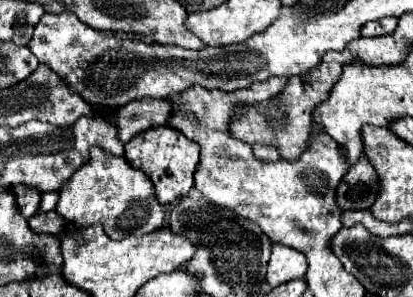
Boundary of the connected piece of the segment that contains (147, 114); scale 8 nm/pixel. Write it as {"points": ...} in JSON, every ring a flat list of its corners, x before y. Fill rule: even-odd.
{"points":[[145,97,143,101,131,101,125,107,115,109,113,119,117,121,121,141,127,143,143,129,149,129,155,125,167,125,171,113,173,113,171,99]]}

